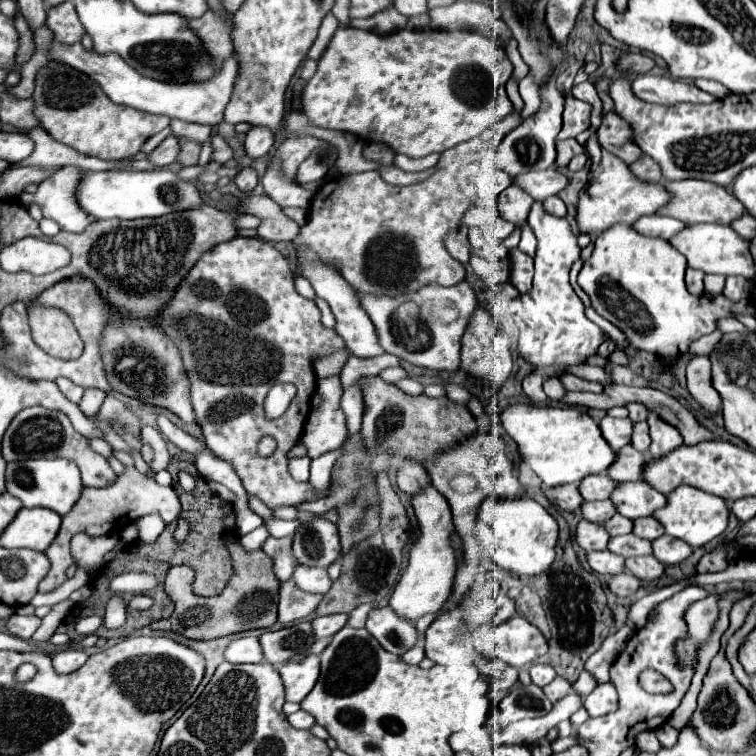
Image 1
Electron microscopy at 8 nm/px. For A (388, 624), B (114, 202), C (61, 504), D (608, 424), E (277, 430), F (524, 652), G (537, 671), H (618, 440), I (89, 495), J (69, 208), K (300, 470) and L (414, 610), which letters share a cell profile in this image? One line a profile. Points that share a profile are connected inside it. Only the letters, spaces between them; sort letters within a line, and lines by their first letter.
A
B
C
D H
E
F
G
I
J
K
L

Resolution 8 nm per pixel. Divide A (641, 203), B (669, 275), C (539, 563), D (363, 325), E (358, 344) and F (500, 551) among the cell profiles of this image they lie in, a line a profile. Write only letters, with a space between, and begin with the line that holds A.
A
B
C F
D E

